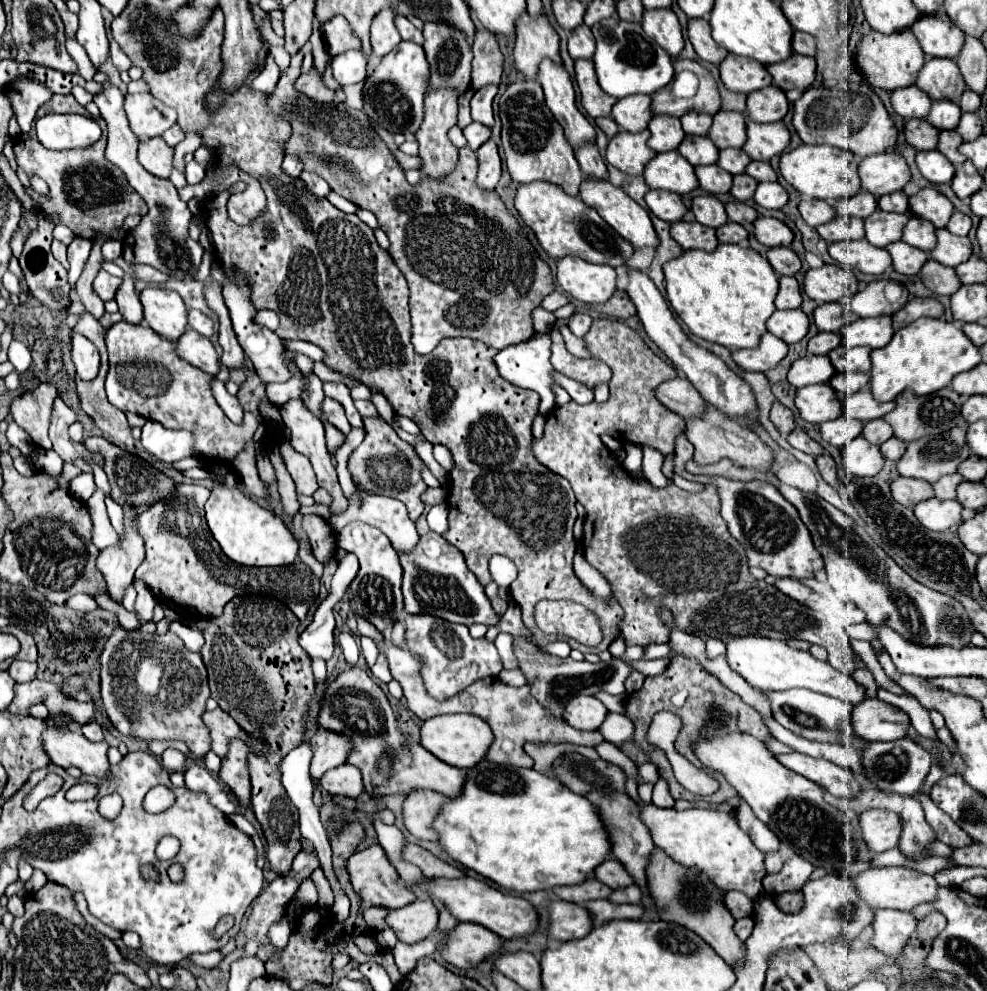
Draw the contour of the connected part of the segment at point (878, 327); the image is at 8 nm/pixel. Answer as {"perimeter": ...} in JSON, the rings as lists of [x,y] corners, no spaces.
{"perimeter":[[[876,316],[876,318],[858,318],[852,324],[842,328],[842,338],[848,346],[870,346],[882,348],[894,336],[892,318]]]}

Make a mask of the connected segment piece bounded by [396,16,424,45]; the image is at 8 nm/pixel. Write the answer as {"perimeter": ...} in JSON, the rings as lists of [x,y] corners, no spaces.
{"perimeter":[[[396,16],[396,28],[400,30],[402,40],[414,40],[419,45],[424,43],[422,31],[417,29],[412,22],[408,22],[404,16]]]}

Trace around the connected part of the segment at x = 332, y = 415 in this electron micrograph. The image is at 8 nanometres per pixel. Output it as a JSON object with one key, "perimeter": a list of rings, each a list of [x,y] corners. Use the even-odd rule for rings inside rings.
{"perimeter":[[[326,398],[324,404],[322,404],[322,414],[324,414],[324,418],[326,418],[330,424],[334,424],[334,426],[336,426],[338,430],[342,430],[344,434],[348,434],[348,432],[352,430],[352,426],[348,424],[348,420],[346,420],[346,416],[344,416],[344,408],[342,408],[340,402],[336,402],[336,400],[332,400],[332,398]]]}

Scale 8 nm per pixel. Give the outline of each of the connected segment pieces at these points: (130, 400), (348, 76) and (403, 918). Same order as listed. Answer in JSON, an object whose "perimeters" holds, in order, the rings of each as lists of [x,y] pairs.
{"perimeters":[[[[118,322],[114,324],[108,332],[106,332],[106,346],[108,346],[108,356],[110,356],[110,370],[108,370],[108,378],[106,378],[106,394],[108,400],[120,408],[122,412],[136,412],[148,420],[156,420],[160,424],[164,424],[166,428],[174,428],[174,430],[188,430],[196,436],[196,446],[194,446],[194,456],[204,456],[204,458],[212,458],[212,460],[234,460],[238,452],[244,450],[246,442],[252,438],[252,434],[256,432],[258,424],[262,422],[258,412],[246,414],[242,424],[234,424],[224,412],[222,408],[216,404],[214,396],[212,396],[212,376],[194,368],[192,364],[188,364],[186,360],[182,360],[176,354],[174,342],[170,340],[162,340],[162,336],[158,336],[152,328],[148,328],[146,324],[128,324],[128,322]]],[[[350,50],[344,54],[338,54],[332,60],[332,70],[334,78],[338,80],[340,86],[348,84],[358,84],[366,80],[366,56],[362,50]]],[[[416,900],[404,908],[390,910],[386,922],[396,932],[398,940],[414,944],[436,932],[438,910],[432,900]]]]}

